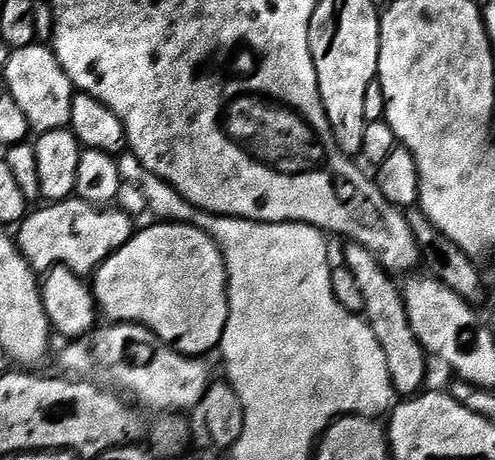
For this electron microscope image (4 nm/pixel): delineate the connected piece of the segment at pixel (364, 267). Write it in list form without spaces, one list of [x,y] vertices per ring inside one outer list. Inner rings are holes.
[[[348,243],[345,246],[343,268],[348,269],[350,275],[354,275],[362,291],[363,316],[371,325],[382,351],[386,351],[386,367],[390,367],[392,385],[397,394],[419,394],[425,388],[424,380],[428,377],[430,357],[425,353],[422,343],[418,343],[418,335],[414,335],[414,327],[410,327],[401,286],[397,278],[387,273],[382,263],[378,263],[378,259],[374,259],[374,255],[366,251],[366,247],[355,243]]]

